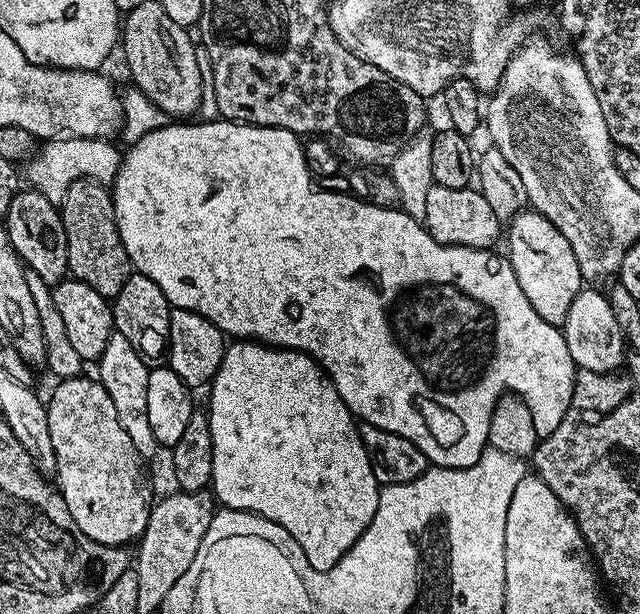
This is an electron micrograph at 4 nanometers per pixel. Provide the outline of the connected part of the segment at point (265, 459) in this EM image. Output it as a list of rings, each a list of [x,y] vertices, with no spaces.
[[[237,341],[226,350],[221,368],[211,380],[213,392],[209,395],[209,415],[207,414],[207,426],[211,440],[211,458],[213,460],[213,478],[211,491],[217,494],[221,503],[226,503],[233,511],[254,511],[273,523],[278,523],[284,534],[299,548],[304,562],[317,571],[329,571],[345,555],[348,548],[360,539],[361,534],[369,528],[373,520],[373,514],[377,511],[377,496],[379,484],[373,476],[373,467],[369,463],[369,452],[366,444],[361,444],[361,439],[353,435],[357,431],[358,424],[348,405],[341,399],[341,394],[333,386],[332,382],[323,374],[322,368],[310,356],[292,349],[274,349],[269,345],[262,345],[257,341]]]

